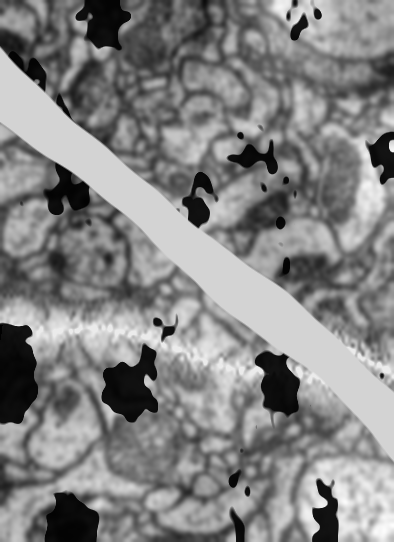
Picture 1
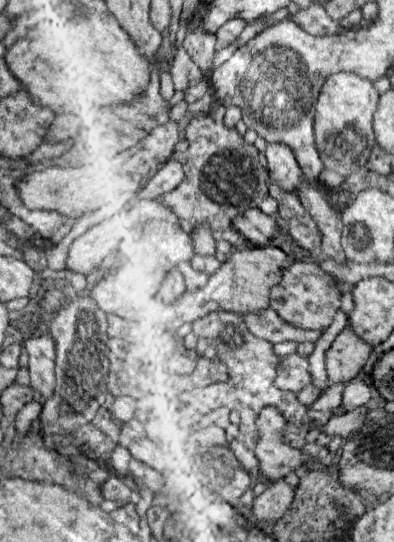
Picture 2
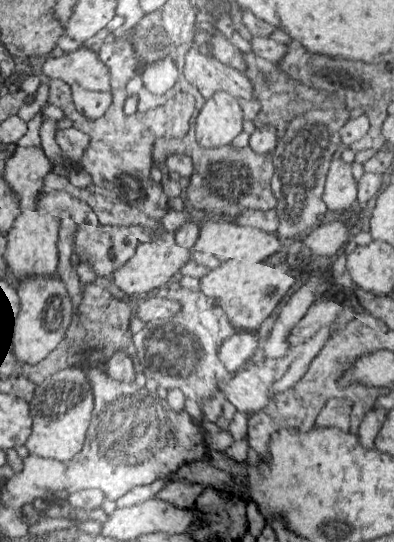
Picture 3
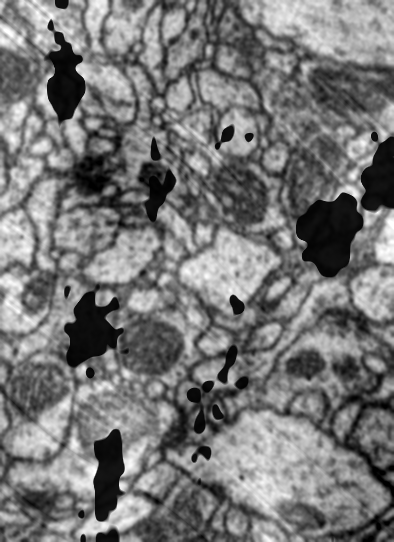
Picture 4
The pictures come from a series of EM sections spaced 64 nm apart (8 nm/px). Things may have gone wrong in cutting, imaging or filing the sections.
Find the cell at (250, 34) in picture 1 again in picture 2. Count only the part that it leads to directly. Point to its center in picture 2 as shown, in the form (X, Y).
(112, 489)

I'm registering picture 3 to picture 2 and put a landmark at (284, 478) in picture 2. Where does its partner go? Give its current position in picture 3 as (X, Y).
(75, 46)

